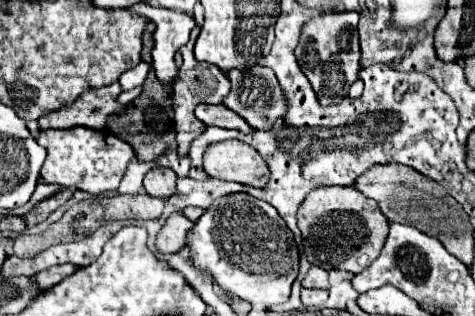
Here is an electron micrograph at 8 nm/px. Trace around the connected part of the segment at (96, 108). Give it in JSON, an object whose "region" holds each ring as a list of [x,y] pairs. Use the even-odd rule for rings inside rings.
{"region":[[[112,83],[108,87],[90,89],[78,97],[78,101],[70,107],[52,111],[38,119],[40,131],[44,129],[70,129],[70,127],[88,127],[88,129],[104,129],[106,119],[110,115],[120,115],[124,111],[118,105],[116,97],[120,93],[120,85]]]}

